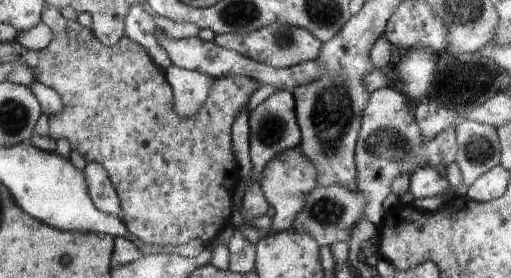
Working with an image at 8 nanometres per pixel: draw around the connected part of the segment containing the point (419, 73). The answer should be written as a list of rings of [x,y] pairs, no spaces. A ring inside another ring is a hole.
[[[416,48],[402,51],[401,54],[400,61],[393,67],[398,74],[397,84],[416,105],[426,96],[432,84],[432,74],[438,64],[438,56],[430,48]]]

